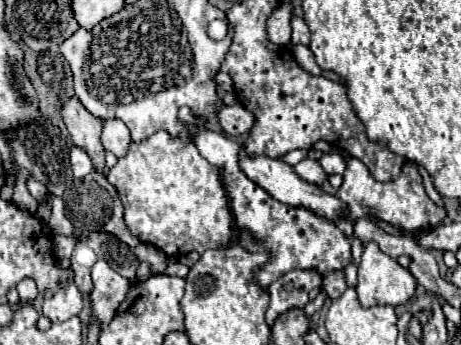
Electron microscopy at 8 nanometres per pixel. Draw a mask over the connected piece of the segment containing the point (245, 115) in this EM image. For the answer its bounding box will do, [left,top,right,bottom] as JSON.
[219,105,253,137]

